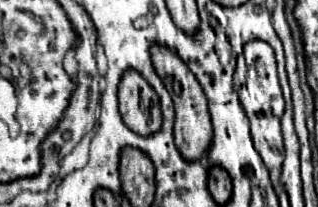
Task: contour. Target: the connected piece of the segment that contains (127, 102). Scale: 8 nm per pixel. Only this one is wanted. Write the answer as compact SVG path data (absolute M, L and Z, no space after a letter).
M133 69L119 83L119 111L123 123L137 135L153 135L161 129L163 115L153 87Z

